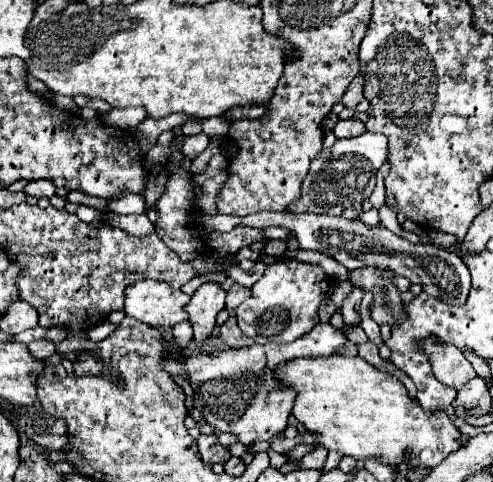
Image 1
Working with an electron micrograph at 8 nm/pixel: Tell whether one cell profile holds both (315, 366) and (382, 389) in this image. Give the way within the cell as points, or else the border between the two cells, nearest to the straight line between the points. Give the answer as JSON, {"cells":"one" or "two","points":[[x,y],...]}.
{"cells":"one","points":[[349,380]]}

